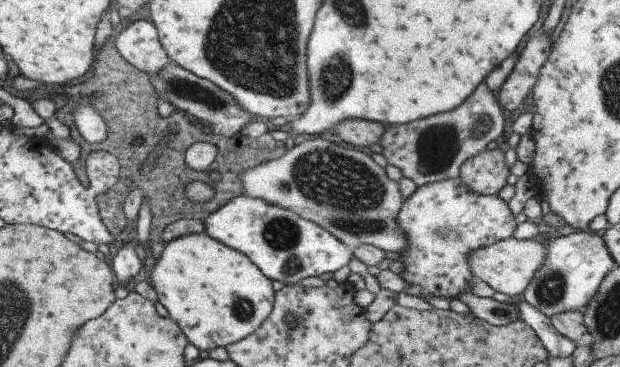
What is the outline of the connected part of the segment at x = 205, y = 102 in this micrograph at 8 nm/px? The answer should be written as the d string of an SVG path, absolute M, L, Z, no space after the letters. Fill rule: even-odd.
M175 62L165 66L155 78L151 79L158 98L169 100L171 104L177 106L179 111L209 122L213 126L212 133L215 135L222 134L228 137L239 135L241 129L245 128L249 122L257 120L249 110L243 110L243 106L233 94Z

